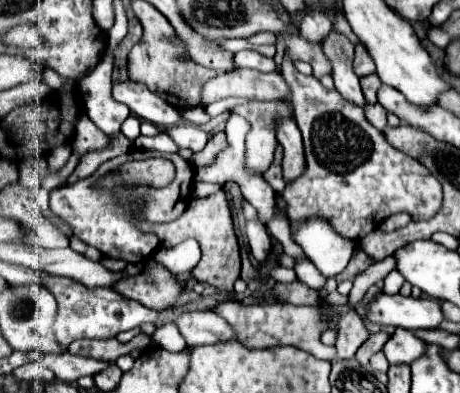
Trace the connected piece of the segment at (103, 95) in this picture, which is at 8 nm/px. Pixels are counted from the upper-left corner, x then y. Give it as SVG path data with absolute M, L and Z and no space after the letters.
M106 53L93 73L87 75L79 85L89 119L107 135L119 133L121 123L131 115L125 105L117 103L111 97L111 89L107 89L107 77L111 77L113 73L114 61L114 54Z

